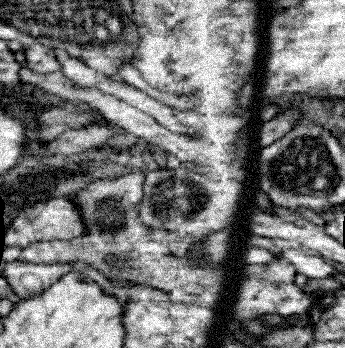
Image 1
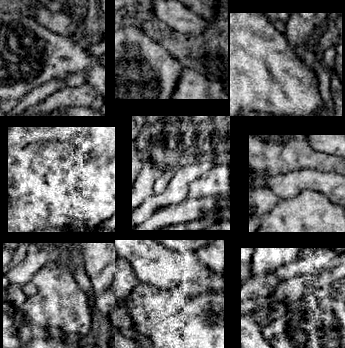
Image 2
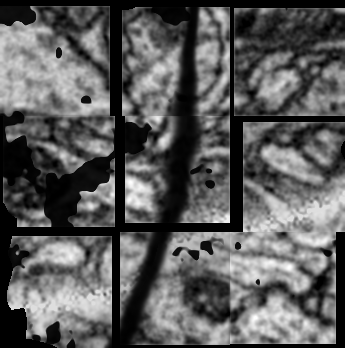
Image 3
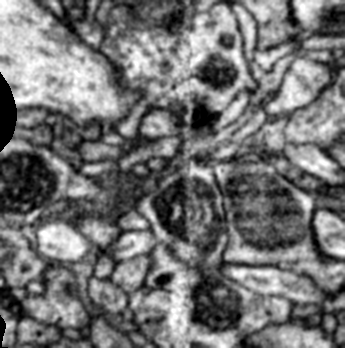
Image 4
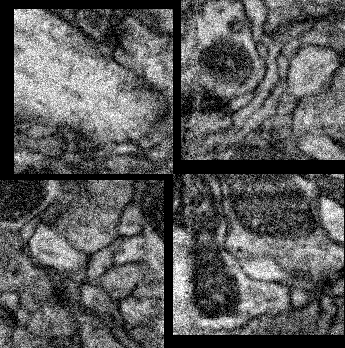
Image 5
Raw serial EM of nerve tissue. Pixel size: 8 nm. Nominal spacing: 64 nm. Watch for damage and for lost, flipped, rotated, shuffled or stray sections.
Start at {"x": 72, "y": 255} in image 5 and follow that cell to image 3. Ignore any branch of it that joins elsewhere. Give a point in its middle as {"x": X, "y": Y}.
{"x": 61, "y": 254}

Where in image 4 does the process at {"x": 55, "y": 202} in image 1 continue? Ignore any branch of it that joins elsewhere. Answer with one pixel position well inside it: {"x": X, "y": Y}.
{"x": 334, "y": 239}

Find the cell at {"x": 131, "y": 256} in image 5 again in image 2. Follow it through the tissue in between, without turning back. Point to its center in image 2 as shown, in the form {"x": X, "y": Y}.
{"x": 102, "y": 258}

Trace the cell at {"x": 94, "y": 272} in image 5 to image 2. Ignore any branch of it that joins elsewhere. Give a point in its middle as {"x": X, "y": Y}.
{"x": 105, "y": 303}

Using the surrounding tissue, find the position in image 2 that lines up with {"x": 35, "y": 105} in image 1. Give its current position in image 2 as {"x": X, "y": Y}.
{"x": 222, "y": 224}

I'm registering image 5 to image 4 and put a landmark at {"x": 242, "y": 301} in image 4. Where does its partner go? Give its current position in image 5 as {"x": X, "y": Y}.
{"x": 241, "y": 288}

